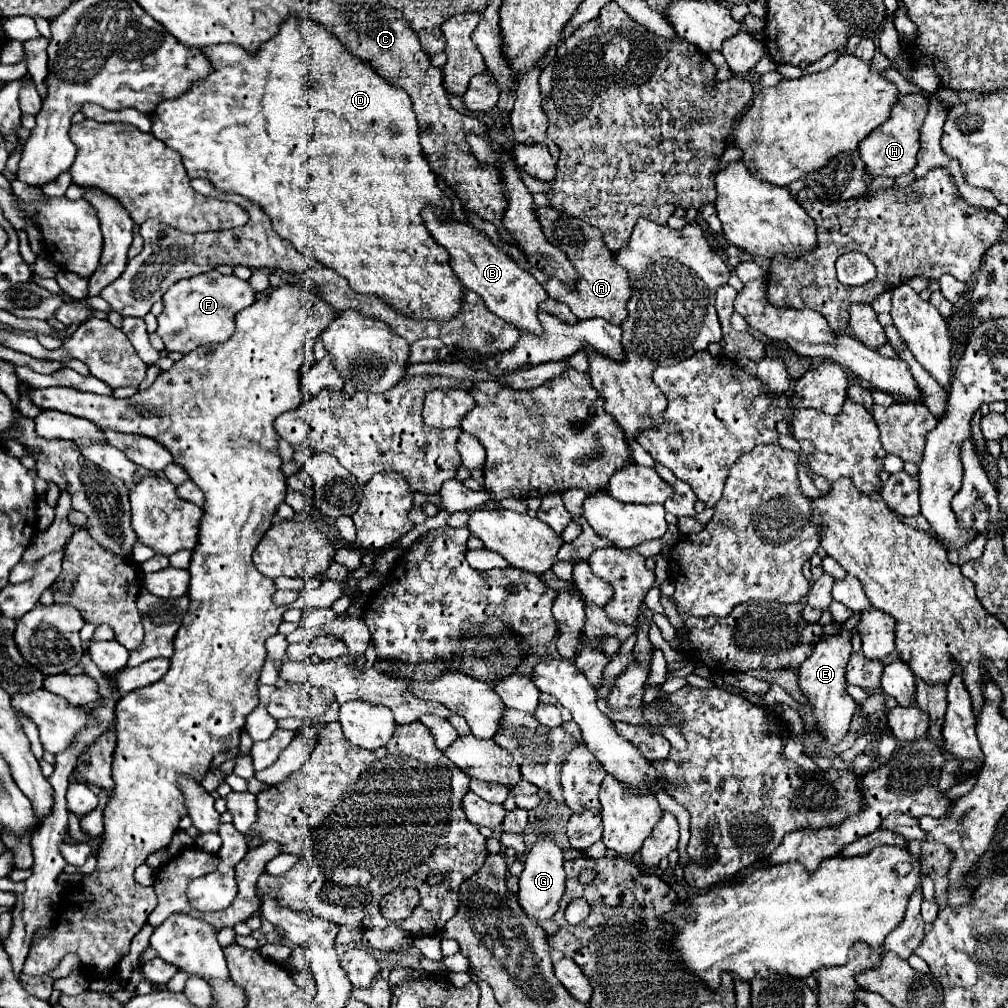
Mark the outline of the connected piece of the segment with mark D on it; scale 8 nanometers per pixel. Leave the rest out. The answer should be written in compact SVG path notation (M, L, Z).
M302 17L286 19L280 25L278 35L268 39L254 53L242 49L240 45L212 45L212 47L204 47L202 51L204 51L204 57L208 59L214 73L196 81L184 95L176 97L176 99L162 101L156 107L156 111L150 115L152 133L160 141L164 141L170 149L174 149L182 155L182 163L184 163L188 177L190 179L198 179L198 177L208 179L208 181L212 181L212 185L218 191L238 193L238 195L258 203L262 207L262 211L272 219L274 231L282 239L294 243L294 247L300 253L316 259L324 267L330 267L338 275L348 279L354 291L374 293L380 299L384 299L386 303L390 303L394 309L398 309L406 315L412 315L412 317L450 319L452 315L456 315L460 311L464 287L456 279L454 271L450 269L448 251L432 239L428 229L422 225L422 217L420 217L420 211L428 203L450 209L452 201L438 189L436 175L428 167L428 161L422 153L420 129L418 129L418 121L416 121L408 93L404 93L404 89L400 89L398 85L392 85L386 77L378 77L378 73L372 69L372 65L368 65L368 61L364 63L356 55L348 53L348 49L344 49L344 45L340 45L340 41L336 41L332 37L332 33L328 33L322 25L302 19Z

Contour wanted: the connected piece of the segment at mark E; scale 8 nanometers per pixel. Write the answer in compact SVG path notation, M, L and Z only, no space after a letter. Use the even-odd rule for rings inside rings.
M854 613L848 621L840 623L842 631L838 635L828 635L820 643L816 643L814 649L812 649L812 655L798 669L798 677L800 677L798 683L804 691L804 695L808 697L808 701L812 703L812 707L814 707L818 731L832 743L840 741L846 735L852 713L858 707L856 701L846 693L846 687L848 687L846 667L848 667L848 657L852 655L852 643L850 643L852 633L856 631L860 617L862 617L862 613Z

